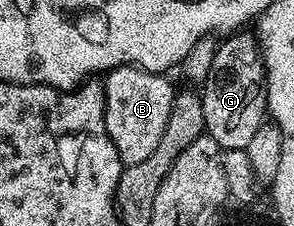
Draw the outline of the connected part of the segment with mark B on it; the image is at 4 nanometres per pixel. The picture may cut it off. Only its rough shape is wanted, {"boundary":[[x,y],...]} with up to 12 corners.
{"boundary":[[135,66],[106,73],[105,126],[124,165],[149,158],[177,91]]}

